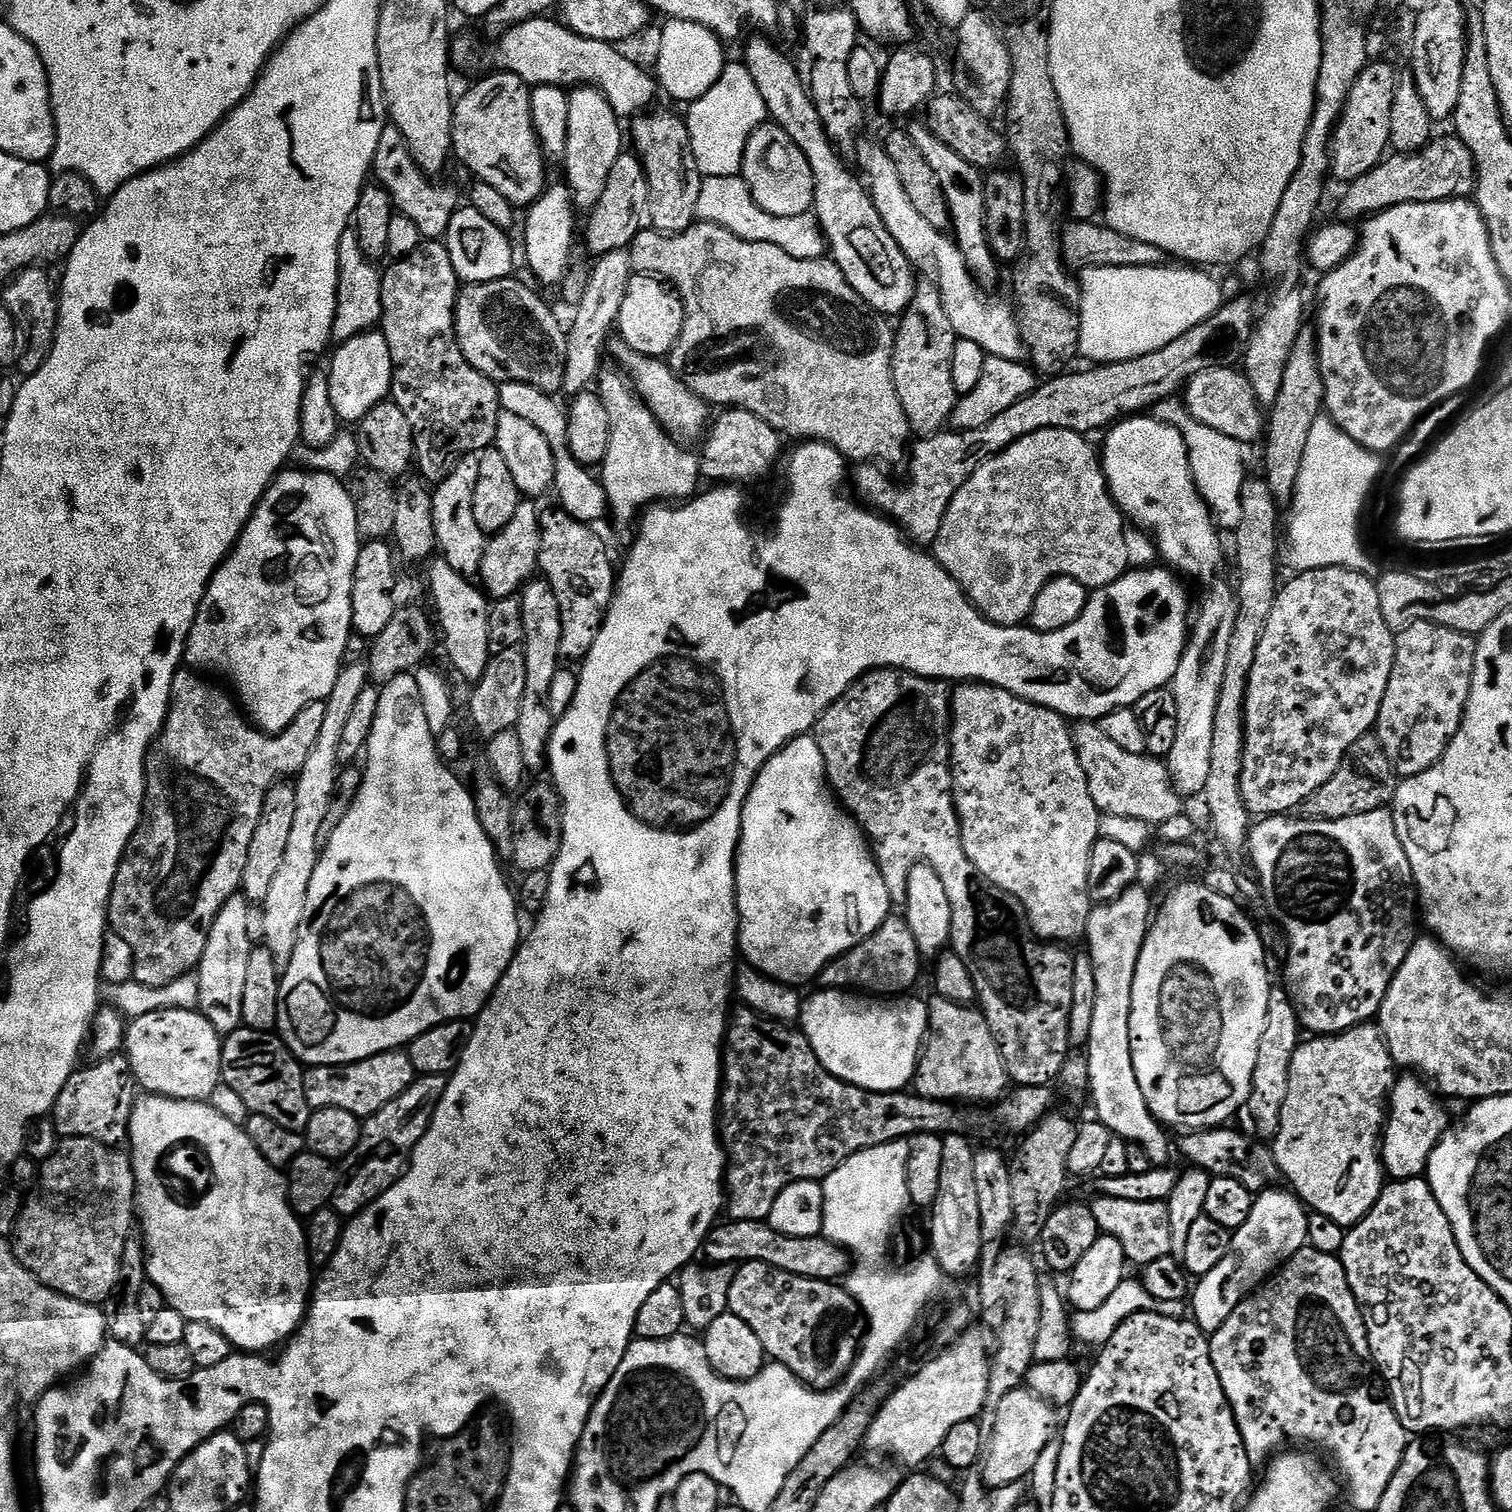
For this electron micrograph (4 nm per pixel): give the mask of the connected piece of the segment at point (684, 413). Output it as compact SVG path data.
M619 338L613 339L610 344L610 356L617 360L615 363L630 377L631 383L634 385L637 396L643 401L645 407L652 412L654 418L662 427L671 434L673 440L681 442L689 442L688 440L699 441L701 437L707 433L710 427L710 405L707 400L703 400L698 394L694 394L675 374L663 359L654 356L643 356L634 350L630 350L630 346L626 346L626 342Z

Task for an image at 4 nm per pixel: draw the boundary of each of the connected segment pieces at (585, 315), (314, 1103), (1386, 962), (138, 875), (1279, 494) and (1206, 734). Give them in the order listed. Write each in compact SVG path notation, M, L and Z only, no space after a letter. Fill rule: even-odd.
M627 250L608 252L595 262L597 264L588 276L588 285L580 296L576 317L572 325L569 323L566 328L566 374L562 392L568 398L575 398L579 392L587 392L595 385L596 377L602 371L600 359L606 356L606 345L617 327L616 319L626 298L626 286L630 286L634 275Z
M407 1051L379 1052L353 1064L309 1067L304 1073L304 1093L306 1102L313 1110L337 1108L350 1110L350 1114L367 1118L378 1110L382 1110L382 1106L394 1102L394 1098L401 1096L412 1085L417 1075Z
M1387 807L1338 821L1288 819L1292 818L1281 814L1253 823L1246 852L1249 857L1252 855L1256 867L1262 904L1268 907L1288 939L1284 976L1300 1013L1301 1029L1308 1034L1335 1036L1379 1017L1386 990L1394 974L1398 974L1398 966L1406 962L1406 954L1417 935L1418 893L1410 858L1402 850L1394 818Z
M192 670L177 671L172 683L172 701L168 703L168 716L164 719L164 728L160 735L152 741L148 757L144 760L144 813L140 815L140 825L134 830L130 842L124 851L122 862L118 866L118 874L114 878L114 886L110 890L108 903L108 922L115 935L126 938L130 951L134 954L134 974L132 980L144 986L162 987L188 973L195 973L200 966L202 950L206 950L206 938L210 934L210 926L214 926L214 918L218 918L218 910L231 896L241 891L242 870L246 870L246 854L250 854L250 842L254 838L254 830L258 830L258 818L262 814L262 806L266 794L281 778L295 777L306 766L306 758L310 758L310 750L314 750L314 742L318 742L318 733L322 731L322 722L326 715L323 700L314 702L294 718L294 722L284 732L268 734L261 732L246 719L245 713L238 707L237 701L228 696L220 688L204 681L203 675Z
M1305 326L1301 328L1294 342L1294 350L1290 350L1290 358L1282 374L1282 390L1275 404L1271 405L1270 415L1266 420L1266 435L1262 440L1262 445L1264 444L1262 475L1270 486L1270 494L1280 506L1291 505L1310 430L1324 411L1324 379L1320 373L1320 359L1316 353L1316 334L1311 327Z
M1216 584L1204 596L1200 604L1200 613L1195 613L1194 623L1190 628L1188 643L1178 662L1176 677L1171 682L1174 702L1178 702L1178 734L1174 738L1174 746L1166 757L1168 773L1173 786L1177 790L1185 790L1192 796L1199 797L1206 786L1206 778L1210 774L1210 749L1214 743L1214 710L1218 706L1218 694L1222 690L1222 674L1226 674L1226 650L1230 650L1230 634L1234 630L1236 617L1236 597L1231 587Z

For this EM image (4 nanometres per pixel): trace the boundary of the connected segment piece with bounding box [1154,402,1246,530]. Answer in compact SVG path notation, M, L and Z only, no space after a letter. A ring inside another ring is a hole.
M1161 402L1155 405L1155 419L1164 424L1172 424L1182 434L1188 447L1190 470L1194 474L1194 482L1200 492L1200 497L1208 504L1209 510L1221 529L1235 530L1238 522L1242 522L1240 499L1242 498L1242 482L1246 478L1246 471L1244 472L1245 449L1234 438L1226 438L1226 434L1218 434L1218 430L1210 430L1210 426L1202 426L1202 422L1189 416L1183 403L1172 403Z

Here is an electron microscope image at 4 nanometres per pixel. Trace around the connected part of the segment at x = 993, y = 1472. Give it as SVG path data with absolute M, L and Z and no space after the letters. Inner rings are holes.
M1021 1386L1010 1390L1006 1398L1002 1398L994 1406L996 1412L996 1425L986 1440L986 1451L982 1457L982 1475L984 1483L989 1489L1008 1488L1011 1484L1016 1484L1019 1480L1027 1481L1034 1466L1037 1465L1038 1458L1042 1455L1042 1450L1046 1449L1058 1432L1058 1420L1056 1424L1057 1409L1048 1404L1042 1398L1035 1396L1033 1392L1028 1391L1027 1387Z

